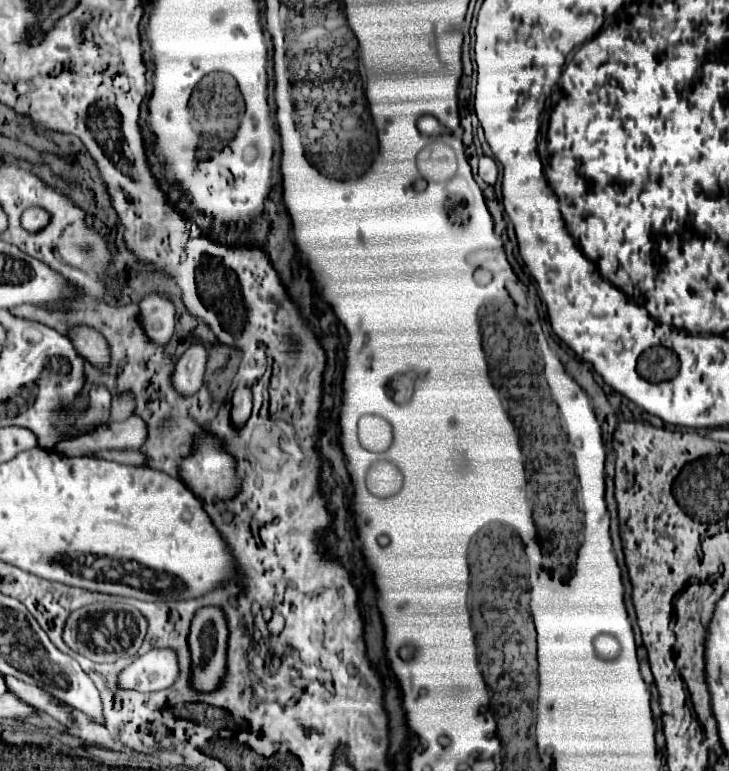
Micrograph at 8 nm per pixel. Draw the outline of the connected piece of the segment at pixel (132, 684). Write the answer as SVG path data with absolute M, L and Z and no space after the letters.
M152 649L138 657L118 675L118 687L142 693L170 687L178 677L176 655L170 649Z

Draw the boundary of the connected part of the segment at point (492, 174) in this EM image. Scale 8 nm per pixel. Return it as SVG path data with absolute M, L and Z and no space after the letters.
M482 155L482 157L480 157L480 169L478 169L478 175L480 175L488 185L494 185L496 179L498 179L498 163L496 163L492 157Z

